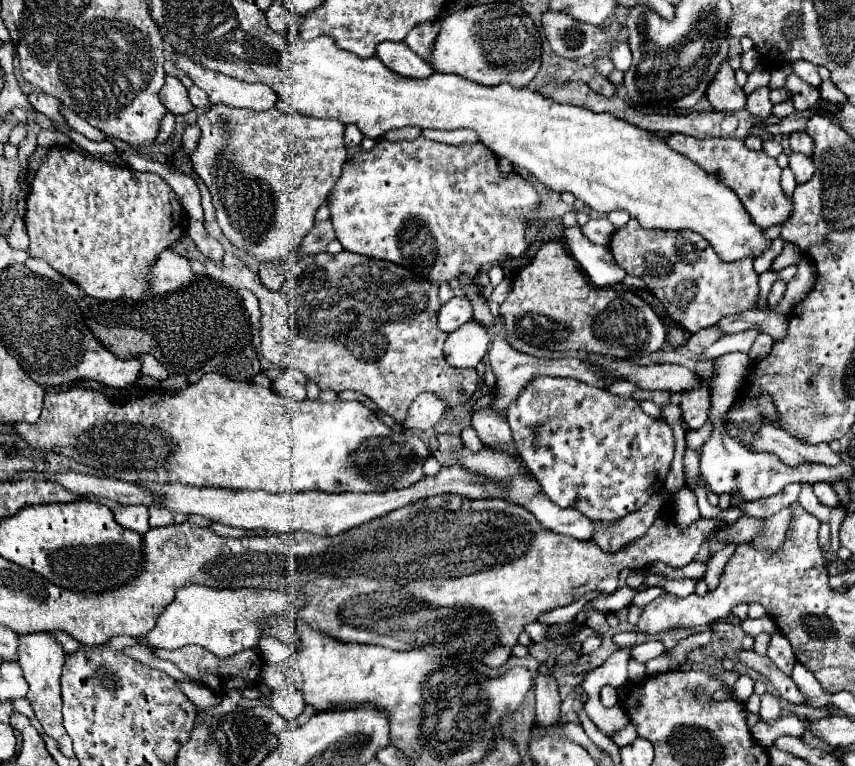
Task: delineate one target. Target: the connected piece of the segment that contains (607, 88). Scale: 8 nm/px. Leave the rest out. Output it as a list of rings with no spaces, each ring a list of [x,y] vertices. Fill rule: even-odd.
[[[600,75],[598,77],[592,77],[588,81],[588,85],[590,85],[592,91],[596,91],[596,93],[600,93],[604,97],[612,97],[614,95],[614,85],[606,77],[600,77]]]

